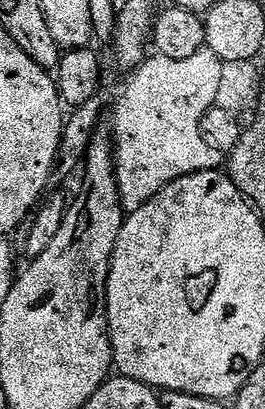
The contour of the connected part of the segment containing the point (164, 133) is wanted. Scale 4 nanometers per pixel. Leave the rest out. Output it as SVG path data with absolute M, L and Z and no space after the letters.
M202 50L178 60L150 55L130 76L113 116L111 135L117 188L125 210L142 208L152 196L187 174L217 170L216 153L197 140L197 120L201 120L205 104L213 100L221 72L217 72L217 56Z

